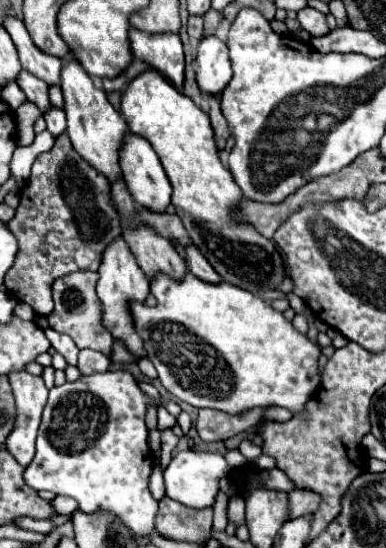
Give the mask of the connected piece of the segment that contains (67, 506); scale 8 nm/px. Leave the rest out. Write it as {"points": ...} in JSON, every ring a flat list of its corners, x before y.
{"points":[[55,497,51,501,51,507,57,509,59,515,71,515,77,509,77,503,71,501,71,497]]}

